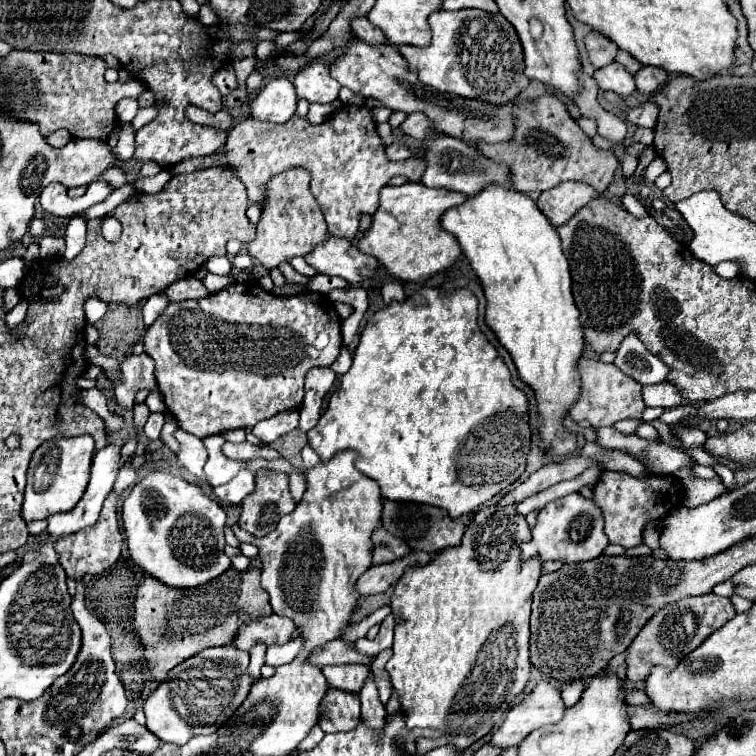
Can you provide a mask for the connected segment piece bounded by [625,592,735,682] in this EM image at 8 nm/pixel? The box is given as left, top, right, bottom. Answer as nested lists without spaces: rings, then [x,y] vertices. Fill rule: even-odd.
[[[713,592],[703,596],[687,596],[675,604],[667,604],[667,608],[655,612],[655,616],[643,626],[639,636],[635,636],[635,640],[627,648],[625,652],[627,678],[635,682],[645,680],[653,664],[663,664],[673,668],[679,660],[683,660],[689,652],[693,652],[709,634],[713,634],[733,616],[735,616],[735,608],[731,600],[721,598]]]

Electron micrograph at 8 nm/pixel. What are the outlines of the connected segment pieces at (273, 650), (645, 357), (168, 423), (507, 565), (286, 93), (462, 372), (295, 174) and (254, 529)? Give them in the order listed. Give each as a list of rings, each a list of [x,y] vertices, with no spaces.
[[[295,636],[295,638],[291,638],[289,642],[285,642],[285,644],[275,644],[275,646],[269,646],[267,648],[267,658],[265,658],[265,662],[267,664],[271,664],[271,666],[281,666],[281,664],[287,664],[287,662],[291,662],[301,650],[303,650],[304,640],[300,636]]]
[[[629,334],[621,348],[615,352],[615,366],[619,366],[627,376],[631,376],[633,380],[637,380],[643,386],[649,384],[659,384],[665,382],[669,376],[667,364],[653,356],[639,340],[635,334]]]
[[[165,415],[165,422],[161,431],[160,440],[176,454],[179,452],[179,443],[174,437],[174,432],[177,427],[177,422],[170,416]]]
[[[497,504],[485,506],[479,512],[475,512],[469,522],[467,530],[463,534],[463,542],[459,546],[451,546],[445,550],[439,550],[433,554],[429,564],[423,566],[407,566],[399,582],[395,584],[393,596],[391,596],[391,610],[397,620],[395,624],[395,642],[393,642],[393,658],[387,662],[387,672],[391,676],[393,688],[399,692],[399,702],[403,710],[407,712],[407,728],[439,728],[443,732],[441,738],[417,738],[417,754],[425,754],[437,746],[455,744],[459,750],[469,748],[473,742],[489,734],[497,720],[501,720],[503,712],[513,706],[517,696],[523,692],[527,680],[529,680],[529,616],[531,616],[531,594],[537,588],[537,580],[543,574],[541,572],[541,560],[539,556],[533,556],[531,560],[521,558],[521,544],[531,540],[531,528],[515,508],[515,504],[509,504],[507,508],[497,508]]]
[[[277,78],[267,82],[251,100],[251,116],[257,120],[269,120],[275,124],[287,122],[297,108],[295,88],[287,78]]]
[[[421,288],[413,296],[409,296],[405,302],[391,302],[387,308],[375,312],[363,334],[361,342],[353,356],[353,366],[347,374],[339,378],[339,386],[335,388],[333,396],[329,398],[327,410],[323,412],[317,428],[307,432],[309,446],[319,454],[319,458],[325,462],[339,450],[355,450],[359,452],[359,458],[355,460],[355,466],[369,478],[373,478],[383,498],[389,500],[403,500],[403,502],[421,502],[431,504],[447,510],[451,518],[459,518],[463,514],[473,512],[477,506],[491,500],[501,490],[509,488],[519,480],[519,476],[525,472],[525,460],[531,452],[531,428],[529,428],[529,398],[523,390],[515,388],[511,384],[511,372],[505,366],[503,358],[495,350],[495,346],[485,338],[485,334],[477,326],[477,298],[471,290],[443,290],[443,288]]]
[[[287,168],[267,182],[267,204],[257,222],[257,236],[247,244],[251,258],[267,270],[279,266],[293,256],[305,256],[317,242],[327,238],[327,224],[319,212],[319,204],[311,196],[311,172],[305,168]]]
[[[257,470],[255,492],[241,504],[239,526],[249,534],[263,538],[277,528],[277,522],[295,508],[289,494],[289,474],[277,470]]]

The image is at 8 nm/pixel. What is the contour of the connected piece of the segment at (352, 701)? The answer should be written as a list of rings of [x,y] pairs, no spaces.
[[[331,688],[323,698],[323,716],[319,716],[319,728],[323,732],[347,732],[359,722],[361,702],[357,694],[339,692]]]

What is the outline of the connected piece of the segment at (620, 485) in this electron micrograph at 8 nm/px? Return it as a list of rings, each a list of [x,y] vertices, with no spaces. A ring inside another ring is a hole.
[[[603,472],[599,484],[593,488],[593,500],[603,510],[605,518],[605,534],[609,544],[619,544],[623,548],[631,548],[643,544],[643,528],[651,518],[663,518],[669,510],[679,506],[681,490],[675,478],[633,478],[617,472]]]

